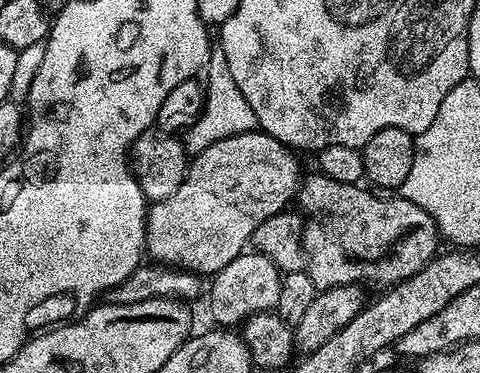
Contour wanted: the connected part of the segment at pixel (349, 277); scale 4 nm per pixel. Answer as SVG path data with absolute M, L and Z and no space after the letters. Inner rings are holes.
M314 171L311 177L303 176L299 184L296 205L306 216L302 246L310 278L319 291L370 281L378 272L390 273L394 283L403 280L407 272L405 241L422 241L426 229L434 229L434 220L424 207L416 207L416 203L405 201L401 195L386 195L381 201L369 193L369 188L362 188L361 184L340 183L321 171ZM338 213L346 213L346 217L338 217ZM389 245L394 245L390 257L382 257L382 249Z

